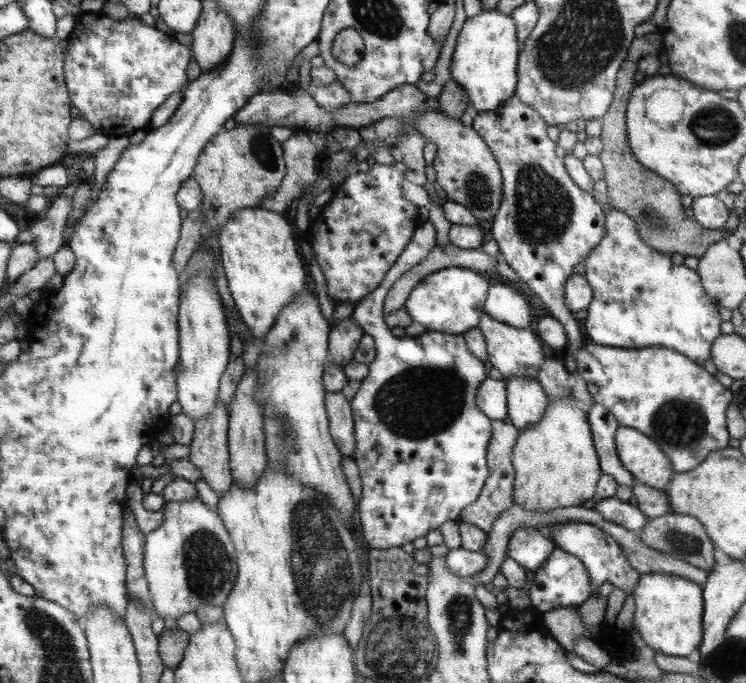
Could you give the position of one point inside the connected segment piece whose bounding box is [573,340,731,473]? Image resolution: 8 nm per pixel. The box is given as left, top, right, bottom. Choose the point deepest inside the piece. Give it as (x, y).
(663, 394)

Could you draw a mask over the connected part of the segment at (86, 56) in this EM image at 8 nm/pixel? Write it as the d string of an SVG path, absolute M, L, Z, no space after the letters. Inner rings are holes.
M100 11L81 12L75 19L73 31L67 38L66 54L66 87L70 90L71 102L78 111L79 118L88 122L95 132L103 136L129 136L135 130L143 128L151 113L171 96L181 92L188 83L185 68L189 64L189 48L169 38L165 32L153 26L147 26L137 17L111 19Z

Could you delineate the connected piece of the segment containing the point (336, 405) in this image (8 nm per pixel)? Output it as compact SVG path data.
M341 391L326 393L325 408L330 420L330 434L342 457L355 460L355 438L352 411Z

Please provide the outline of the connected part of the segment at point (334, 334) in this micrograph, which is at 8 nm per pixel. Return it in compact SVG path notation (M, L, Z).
M351 317L337 320L330 333L332 362L343 368L345 364L353 360L353 353L363 335L363 330L357 326L357 323L353 323Z

